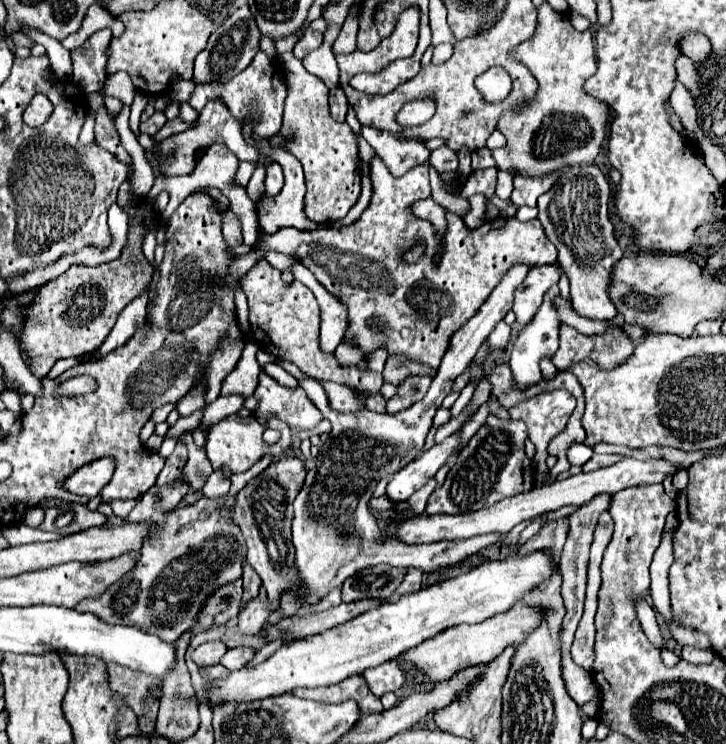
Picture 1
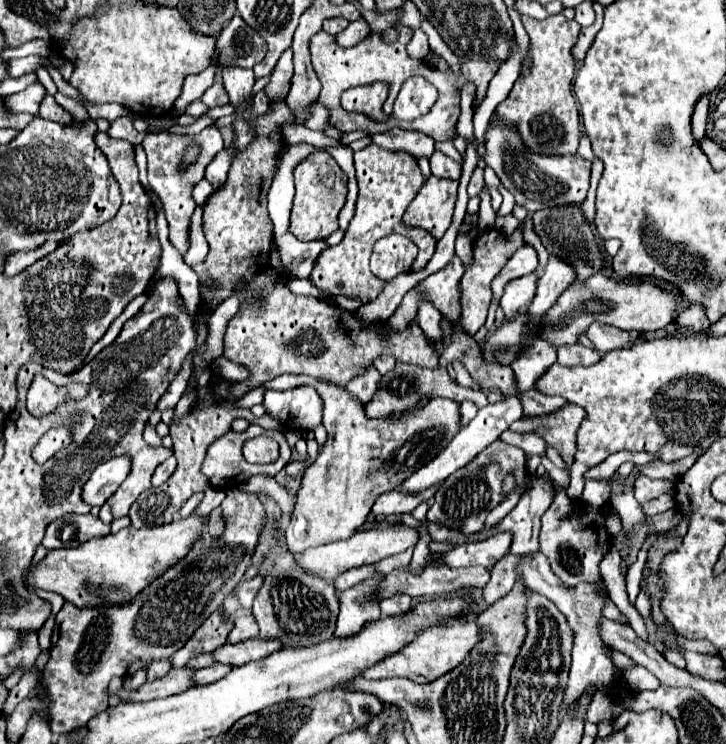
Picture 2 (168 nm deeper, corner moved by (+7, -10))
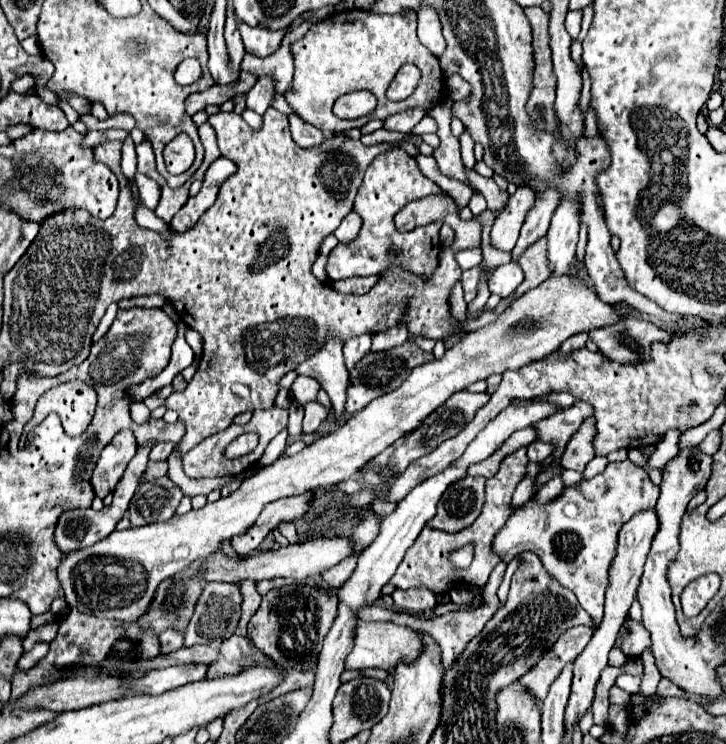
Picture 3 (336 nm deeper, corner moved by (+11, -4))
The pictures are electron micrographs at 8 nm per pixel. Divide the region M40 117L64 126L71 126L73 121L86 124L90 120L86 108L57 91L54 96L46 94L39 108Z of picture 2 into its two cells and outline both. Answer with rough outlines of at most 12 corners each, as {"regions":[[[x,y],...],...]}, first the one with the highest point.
{"regions":[[[59,91],[55,100],[69,112],[73,121],[90,120],[86,108]],[[46,94],[39,115],[64,126],[71,126],[73,118]]]}

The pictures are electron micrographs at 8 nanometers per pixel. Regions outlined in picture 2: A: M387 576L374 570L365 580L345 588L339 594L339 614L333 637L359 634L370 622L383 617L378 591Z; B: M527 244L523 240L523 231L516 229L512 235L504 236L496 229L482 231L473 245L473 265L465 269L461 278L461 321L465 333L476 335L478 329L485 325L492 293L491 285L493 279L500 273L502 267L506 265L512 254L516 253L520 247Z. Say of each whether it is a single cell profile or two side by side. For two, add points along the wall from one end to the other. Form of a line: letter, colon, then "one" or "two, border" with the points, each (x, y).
A: one
B: one

